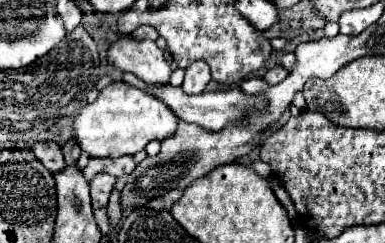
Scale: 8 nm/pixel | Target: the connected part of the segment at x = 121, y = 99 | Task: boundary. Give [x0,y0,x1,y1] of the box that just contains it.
[75,81,179,157]

